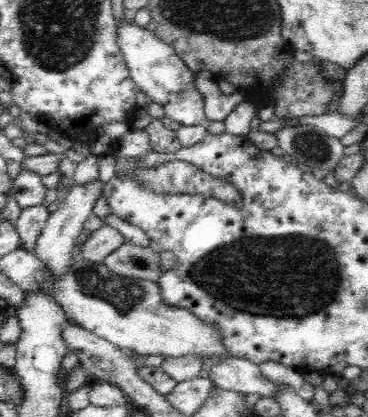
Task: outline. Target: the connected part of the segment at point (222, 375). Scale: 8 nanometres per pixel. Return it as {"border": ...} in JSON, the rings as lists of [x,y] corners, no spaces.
{"border":[[[228,358],[213,365],[210,378],[217,387],[242,395],[256,394],[275,399],[277,384],[266,379],[260,368],[244,358]]]}

